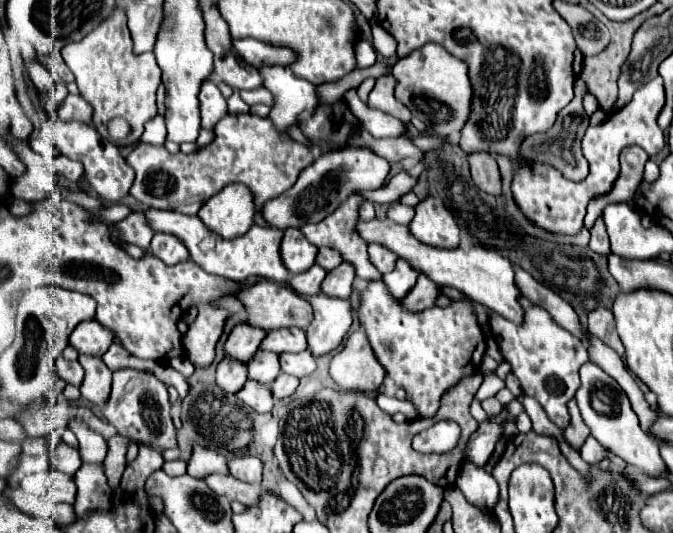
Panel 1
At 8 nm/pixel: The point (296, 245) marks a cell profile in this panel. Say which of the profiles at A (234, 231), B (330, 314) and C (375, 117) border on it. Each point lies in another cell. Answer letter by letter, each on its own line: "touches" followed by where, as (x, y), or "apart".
A: apart
B: apart
C: apart

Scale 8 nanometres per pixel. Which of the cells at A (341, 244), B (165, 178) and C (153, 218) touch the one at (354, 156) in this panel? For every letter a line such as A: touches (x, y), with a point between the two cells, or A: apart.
A: touches (328, 214)
B: touches (290, 186)
C: touches (276, 228)

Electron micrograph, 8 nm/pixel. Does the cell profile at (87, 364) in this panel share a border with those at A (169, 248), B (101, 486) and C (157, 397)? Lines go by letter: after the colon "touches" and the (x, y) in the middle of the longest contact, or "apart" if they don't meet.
A: apart
B: apart
C: touches (110, 390)

